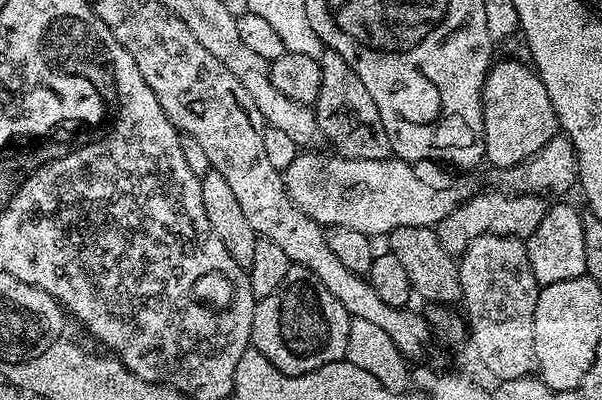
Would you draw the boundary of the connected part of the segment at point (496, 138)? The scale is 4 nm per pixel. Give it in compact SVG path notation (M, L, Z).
M495 59L482 87L485 159L497 166L518 164L560 132L548 90L544 90L544 82L537 71L529 63L526 64L518 60Z

